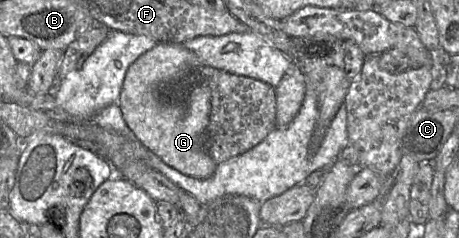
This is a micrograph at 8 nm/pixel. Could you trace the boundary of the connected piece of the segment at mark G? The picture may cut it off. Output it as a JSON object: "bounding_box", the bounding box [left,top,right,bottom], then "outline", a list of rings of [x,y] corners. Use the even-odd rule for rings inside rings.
{"bounding_box":[118,42,217,179],"outline":[[[158,42],[129,67],[118,99],[126,124],[140,142],[173,169],[197,179],[210,178],[217,168],[207,152],[211,93],[201,82],[203,66],[183,44]],[[167,85],[174,88],[169,99],[161,94]]]}

